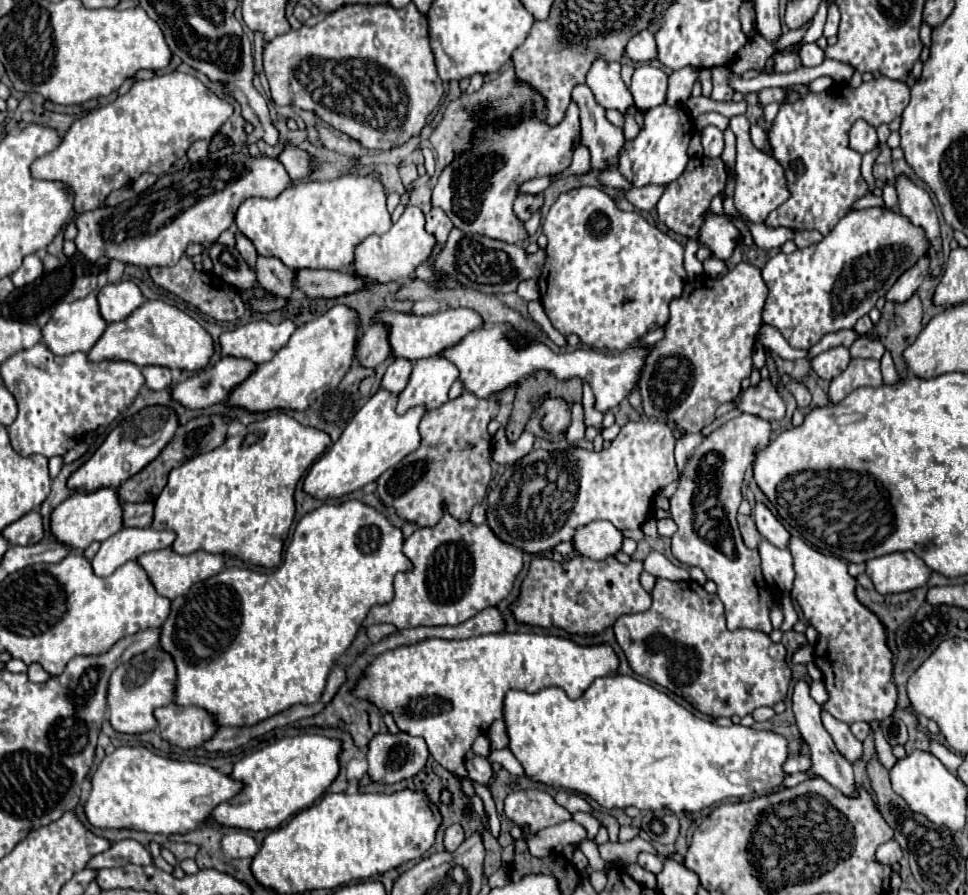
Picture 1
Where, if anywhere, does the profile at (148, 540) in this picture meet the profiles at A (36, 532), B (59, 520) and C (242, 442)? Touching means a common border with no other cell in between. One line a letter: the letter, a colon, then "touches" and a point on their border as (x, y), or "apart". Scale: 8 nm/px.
A: apart
B: touches (110, 535)
C: touches (166, 529)

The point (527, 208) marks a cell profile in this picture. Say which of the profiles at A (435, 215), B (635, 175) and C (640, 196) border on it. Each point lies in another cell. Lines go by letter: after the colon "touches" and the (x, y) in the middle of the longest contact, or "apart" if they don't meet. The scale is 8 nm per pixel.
A: apart
B: apart
C: apart

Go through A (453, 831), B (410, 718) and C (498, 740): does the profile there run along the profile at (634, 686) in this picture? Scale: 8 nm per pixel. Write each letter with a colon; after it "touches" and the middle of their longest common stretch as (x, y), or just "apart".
A: apart
B: touches (552, 686)
C: touches (506, 731)

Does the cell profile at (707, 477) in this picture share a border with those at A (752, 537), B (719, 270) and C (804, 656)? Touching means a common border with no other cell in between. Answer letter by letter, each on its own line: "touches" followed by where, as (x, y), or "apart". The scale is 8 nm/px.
A: touches (741, 536)
B: apart
C: apart

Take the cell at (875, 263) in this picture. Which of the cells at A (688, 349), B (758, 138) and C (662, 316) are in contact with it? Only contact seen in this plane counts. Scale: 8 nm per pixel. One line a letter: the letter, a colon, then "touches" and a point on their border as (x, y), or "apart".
A: touches (766, 296)
B: apart
C: apart

